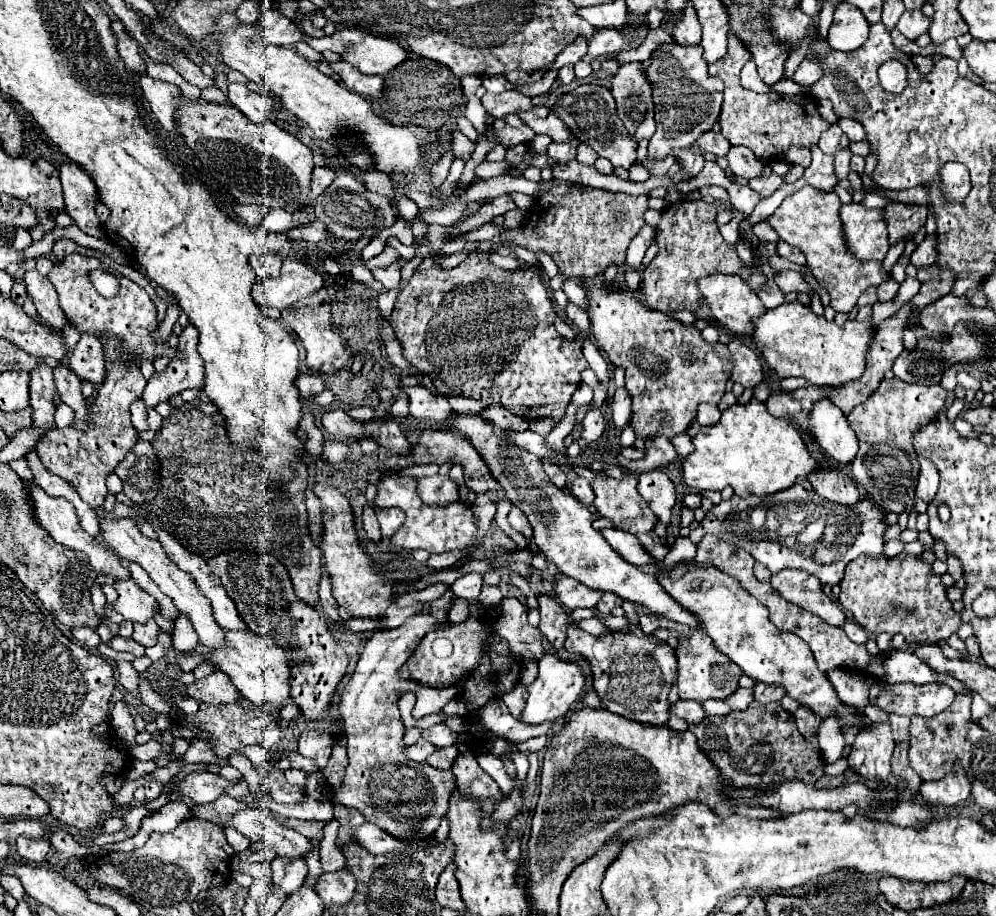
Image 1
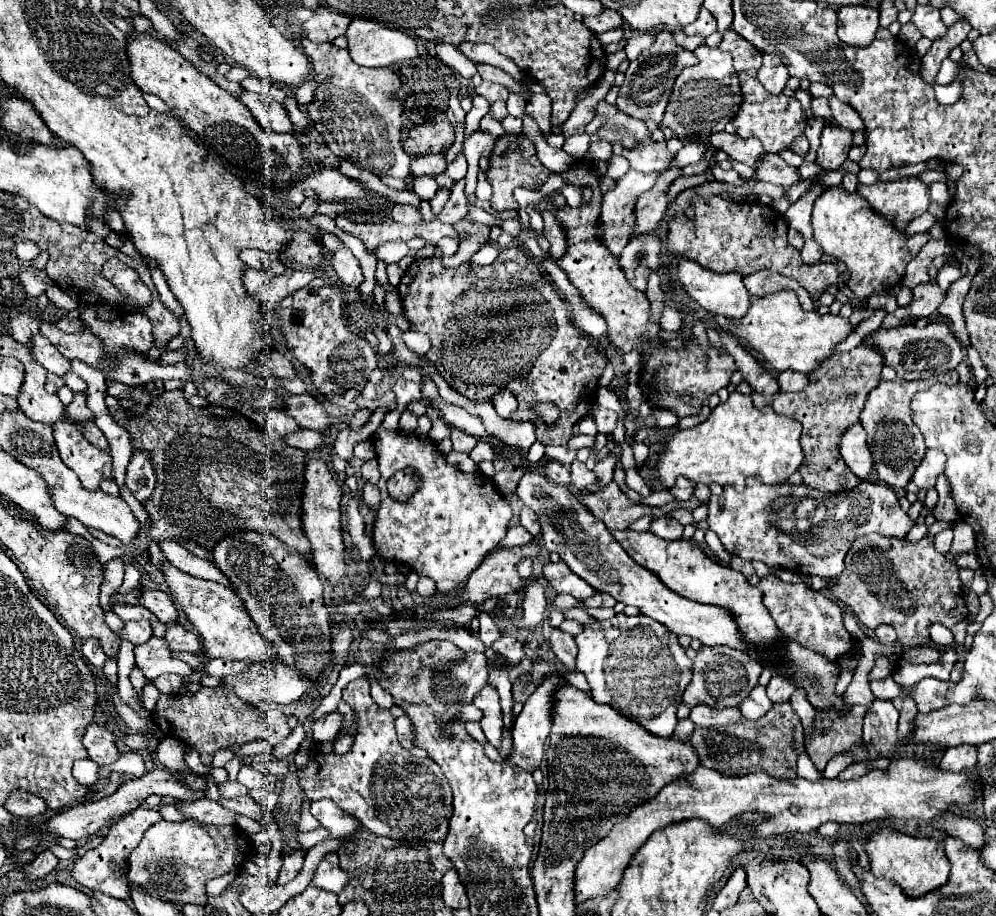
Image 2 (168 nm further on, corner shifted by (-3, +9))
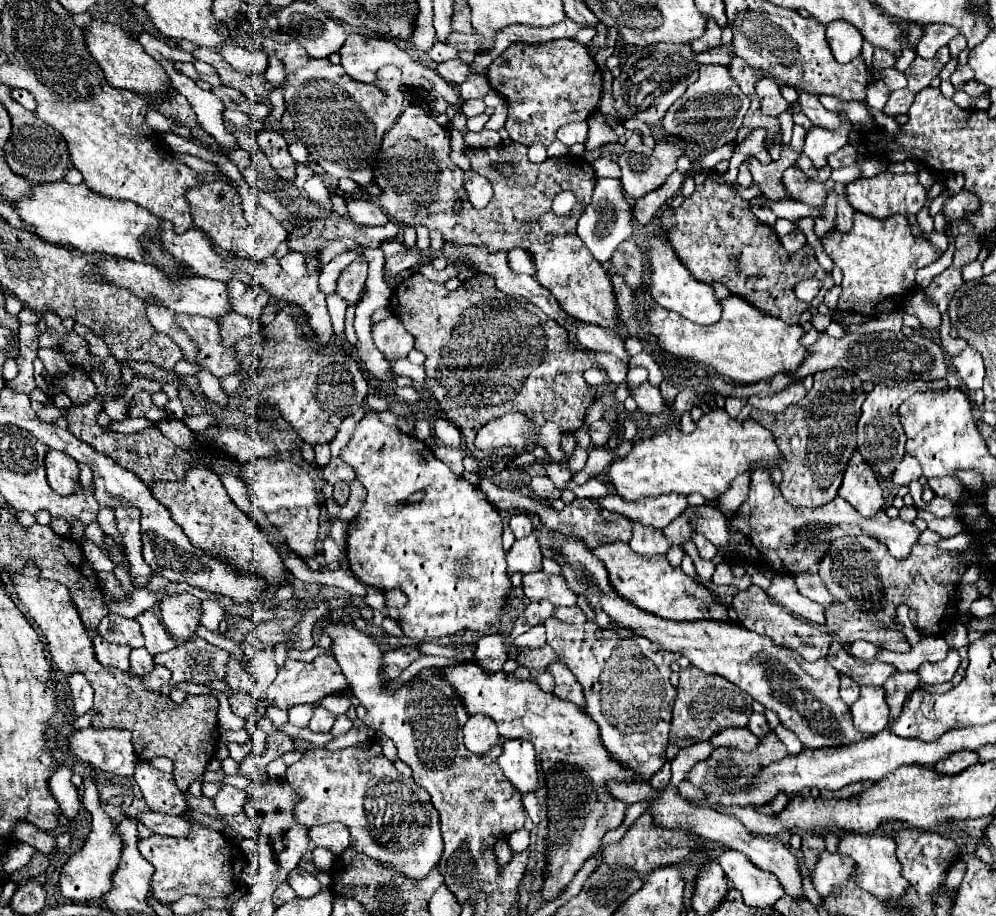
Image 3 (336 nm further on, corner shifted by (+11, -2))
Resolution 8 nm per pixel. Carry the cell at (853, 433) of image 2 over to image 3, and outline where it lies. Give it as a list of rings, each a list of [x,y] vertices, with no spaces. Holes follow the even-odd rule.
[[[853,452],[847,464],[839,496],[845,498],[851,506],[855,506],[865,518],[873,516],[873,512],[885,506],[883,490],[875,472],[863,462],[863,458],[857,452]]]

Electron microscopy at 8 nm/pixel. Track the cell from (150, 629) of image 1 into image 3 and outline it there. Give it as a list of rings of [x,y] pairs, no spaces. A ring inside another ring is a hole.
[[[101,636],[93,638],[93,648],[95,648],[95,656],[103,666],[115,666],[119,670],[129,670],[129,646],[121,646],[121,644],[111,644],[107,640],[103,640]]]

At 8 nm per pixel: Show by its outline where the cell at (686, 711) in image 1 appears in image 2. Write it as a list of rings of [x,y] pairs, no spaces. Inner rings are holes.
[[[697,705],[691,709],[689,719],[701,729],[711,729],[711,727],[725,727],[731,723],[739,723],[739,721],[743,721],[743,715],[737,707],[711,709],[707,705]]]

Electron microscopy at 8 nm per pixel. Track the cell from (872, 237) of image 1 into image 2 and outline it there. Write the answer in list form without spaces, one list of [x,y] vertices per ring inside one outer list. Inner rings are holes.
[[[901,177],[895,181],[877,181],[875,185],[857,185],[857,193],[883,217],[895,219],[899,229],[905,229],[905,219],[917,219],[931,203],[929,185],[919,177]]]

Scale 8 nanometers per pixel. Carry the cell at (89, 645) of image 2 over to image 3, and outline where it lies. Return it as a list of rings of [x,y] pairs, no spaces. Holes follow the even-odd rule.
[[[73,672],[67,682],[71,686],[71,696],[75,702],[75,716],[81,716],[93,706],[93,688],[81,672]]]

